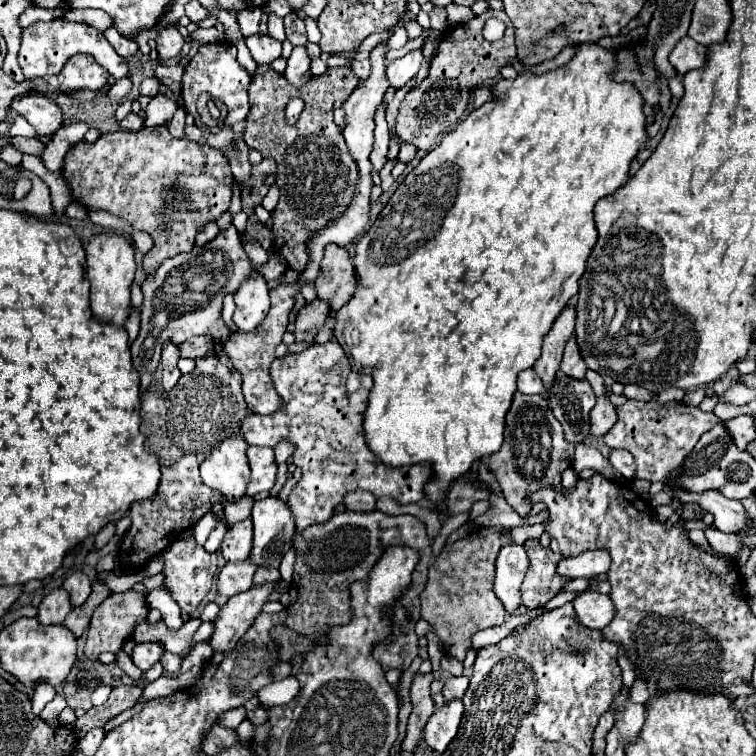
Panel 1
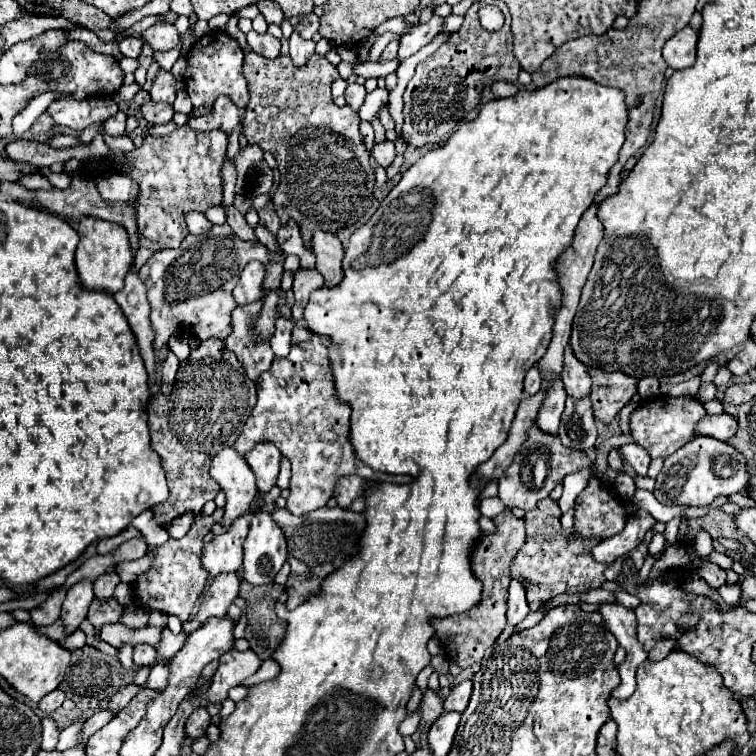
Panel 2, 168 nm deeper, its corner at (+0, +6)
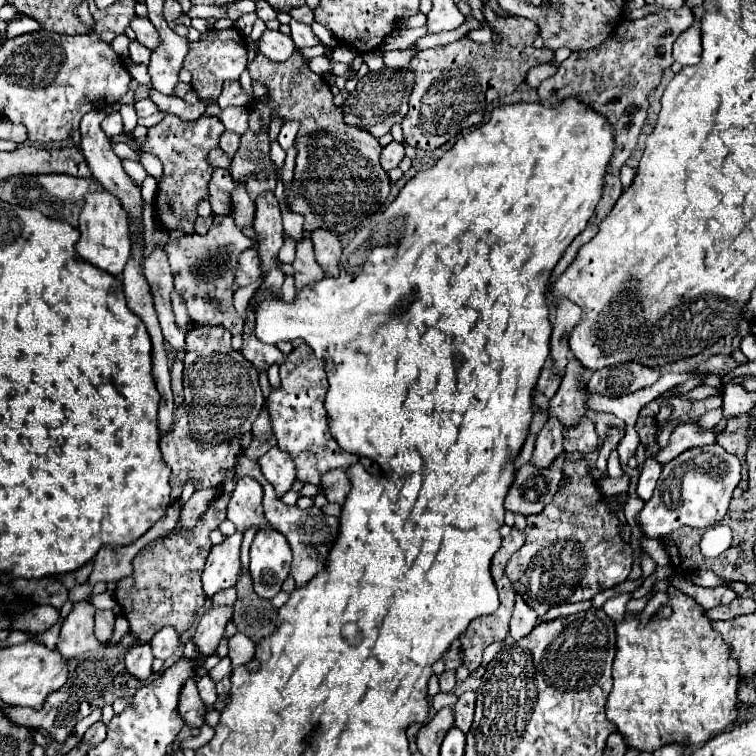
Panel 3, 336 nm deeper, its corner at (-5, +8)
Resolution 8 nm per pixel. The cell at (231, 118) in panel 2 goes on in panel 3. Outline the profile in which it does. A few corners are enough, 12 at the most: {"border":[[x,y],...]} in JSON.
{"border":[[226,81],[218,105],[244,105],[250,97],[240,81]]}

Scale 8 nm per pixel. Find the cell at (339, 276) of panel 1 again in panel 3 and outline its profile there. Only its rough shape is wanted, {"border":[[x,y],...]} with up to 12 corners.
{"border":[[314,229],[314,255],[326,275],[338,277],[340,239]]}

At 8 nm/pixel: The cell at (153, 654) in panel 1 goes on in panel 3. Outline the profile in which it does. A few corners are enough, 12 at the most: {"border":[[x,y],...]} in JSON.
{"border":[[138,645],[124,657],[126,671],[140,681],[152,675],[152,649]]}

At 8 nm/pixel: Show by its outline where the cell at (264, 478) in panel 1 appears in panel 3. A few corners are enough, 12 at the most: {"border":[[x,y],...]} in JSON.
{"border":[[272,447],[258,461],[278,497],[292,489],[296,465]]}

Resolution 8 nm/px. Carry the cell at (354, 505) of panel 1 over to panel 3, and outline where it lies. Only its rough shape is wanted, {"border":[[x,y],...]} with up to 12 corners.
{"border":[[344,469],[322,477],[322,493],[330,503],[340,503],[350,491]]}

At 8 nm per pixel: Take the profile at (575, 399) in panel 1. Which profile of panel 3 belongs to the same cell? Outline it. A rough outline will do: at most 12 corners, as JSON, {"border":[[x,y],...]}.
{"border":[[588,417],[564,431],[564,451],[592,453],[598,435]]}

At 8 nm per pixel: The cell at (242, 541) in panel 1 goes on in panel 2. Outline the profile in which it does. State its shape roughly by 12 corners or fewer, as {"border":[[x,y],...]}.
{"border":[[241,515],[203,547],[211,577],[239,571],[249,521]]}

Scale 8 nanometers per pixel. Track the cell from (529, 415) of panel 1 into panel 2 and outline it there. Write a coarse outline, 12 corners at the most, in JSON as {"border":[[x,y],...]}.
{"border":[[537,421],[499,479],[499,499],[531,511],[565,475],[591,467]]}

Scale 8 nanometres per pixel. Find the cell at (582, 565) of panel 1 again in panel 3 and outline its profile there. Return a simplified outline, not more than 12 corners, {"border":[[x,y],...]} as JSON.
{"border":[[712,443],[662,467],[644,533],[712,527],[740,461]]}

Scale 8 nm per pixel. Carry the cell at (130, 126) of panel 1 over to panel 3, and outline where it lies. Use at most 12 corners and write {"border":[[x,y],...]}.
{"border":[[108,113],[102,131],[108,137],[122,133],[120,113]]}

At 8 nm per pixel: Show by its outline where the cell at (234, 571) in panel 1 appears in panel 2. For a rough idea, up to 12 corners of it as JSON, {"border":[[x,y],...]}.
{"border":[[237,573],[213,579],[199,613],[182,624],[195,631],[213,615],[223,617],[237,597]]}

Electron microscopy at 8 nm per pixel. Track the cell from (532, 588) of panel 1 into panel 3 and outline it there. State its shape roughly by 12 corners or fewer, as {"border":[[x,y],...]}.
{"border":[[582,453],[506,577],[540,617],[626,581],[632,547]]}

